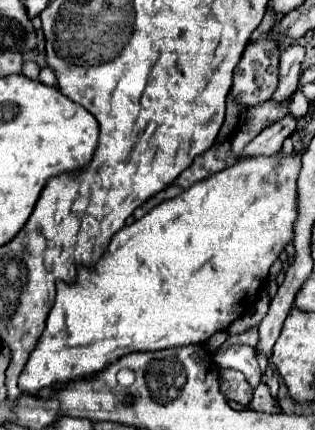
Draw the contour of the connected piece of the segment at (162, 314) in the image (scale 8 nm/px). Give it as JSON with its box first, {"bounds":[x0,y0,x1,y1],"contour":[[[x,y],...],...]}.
{"bounds":[19,151,299,395],"contour":[[[299,151],[283,159],[281,153],[275,159],[263,155],[241,159],[123,227],[93,269],[79,265],[73,283],[57,283],[55,309],[49,313],[47,327],[19,375],[19,389],[37,395],[43,387],[99,373],[123,355],[201,343],[217,331],[227,331],[237,317],[251,311],[269,267],[277,261],[285,243],[293,239],[299,169]]]}

